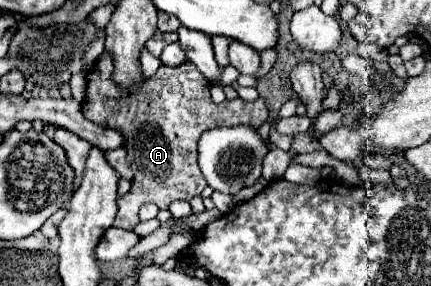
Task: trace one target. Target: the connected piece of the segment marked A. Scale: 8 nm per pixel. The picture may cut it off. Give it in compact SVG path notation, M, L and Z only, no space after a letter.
M102 51L96 61L96 69L86 75L86 101L82 105L84 117L102 125L122 131L128 151L128 163L134 171L132 189L128 195L118 199L118 215L114 227L132 229L138 223L138 209L144 203L156 203L160 209L176 199L190 201L200 195L206 187L206 179L198 169L198 139L202 131L210 127L232 127L232 125L252 125L258 129L268 119L268 109L264 99L244 101L232 99L220 105L210 99L210 83L204 79L192 63L182 63L178 67L160 65L158 71L148 77L138 87L122 89L112 81L114 59L110 51Z

